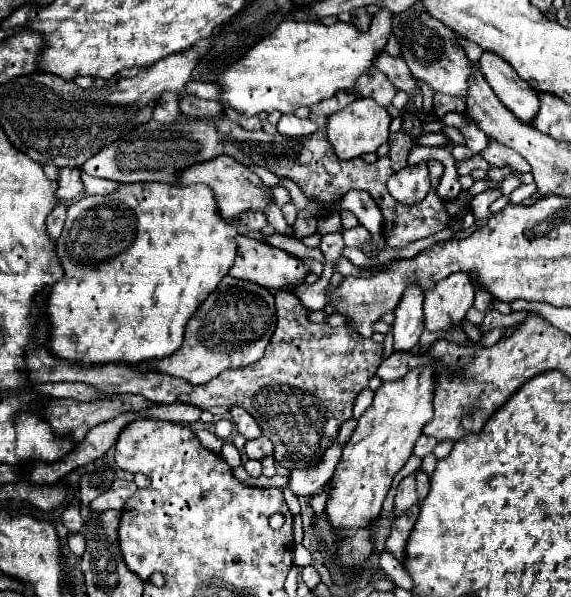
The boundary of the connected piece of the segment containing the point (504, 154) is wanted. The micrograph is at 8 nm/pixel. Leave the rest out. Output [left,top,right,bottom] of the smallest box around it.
[484,139,530,173]

